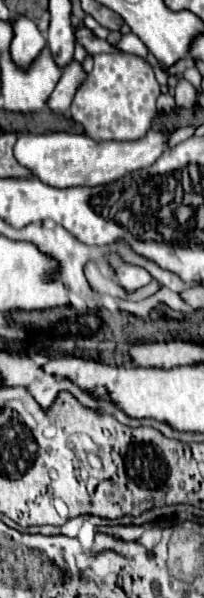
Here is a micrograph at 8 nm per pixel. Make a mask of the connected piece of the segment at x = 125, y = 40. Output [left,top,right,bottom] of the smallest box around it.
[116,33,148,57]

